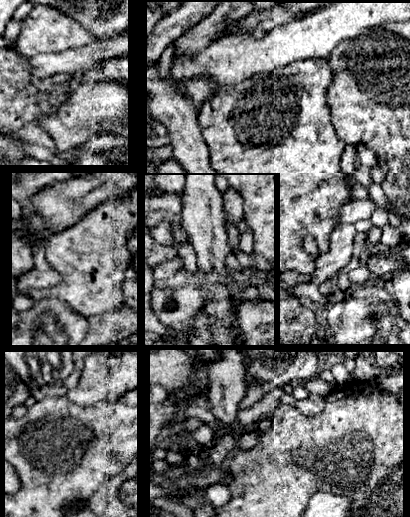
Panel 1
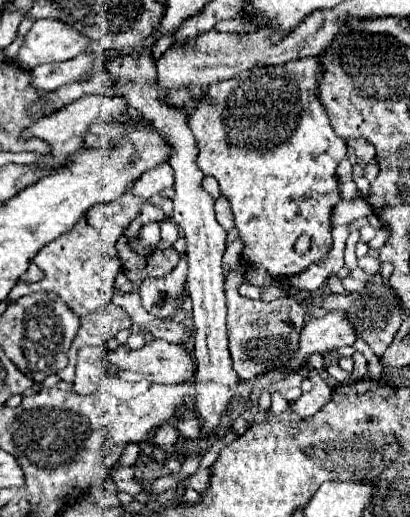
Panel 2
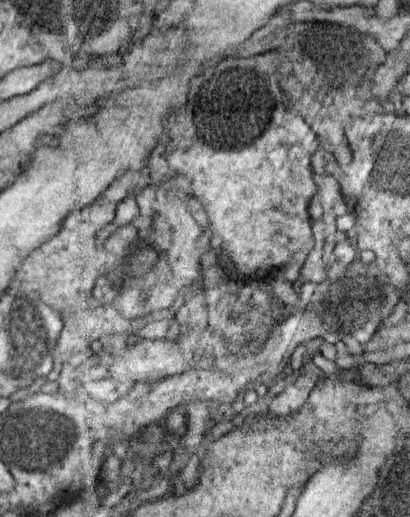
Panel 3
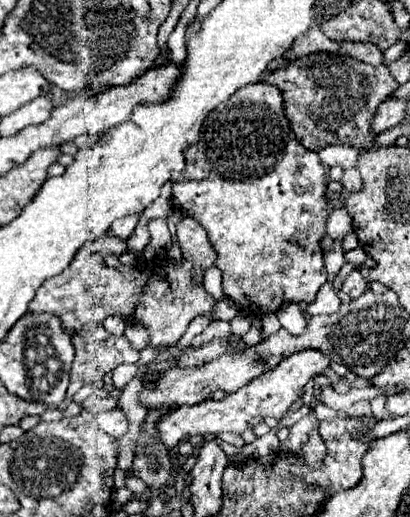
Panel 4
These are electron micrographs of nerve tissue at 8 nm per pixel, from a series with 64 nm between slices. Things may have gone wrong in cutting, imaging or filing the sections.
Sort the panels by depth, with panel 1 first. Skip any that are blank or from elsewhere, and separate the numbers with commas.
1, 2, 3, 4

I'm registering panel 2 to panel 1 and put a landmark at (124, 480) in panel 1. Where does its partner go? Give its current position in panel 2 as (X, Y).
(119, 473)

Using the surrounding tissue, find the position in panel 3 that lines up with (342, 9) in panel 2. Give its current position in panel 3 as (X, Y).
(308, 0)

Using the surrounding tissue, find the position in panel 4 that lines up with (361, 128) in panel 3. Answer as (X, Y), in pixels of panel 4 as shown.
(373, 161)

